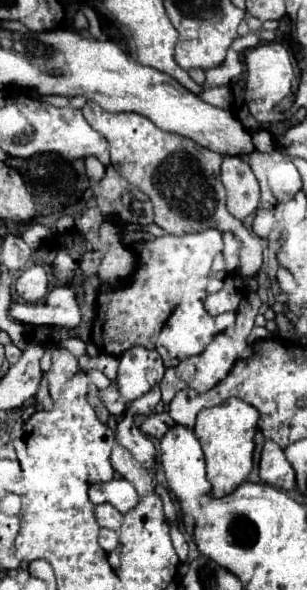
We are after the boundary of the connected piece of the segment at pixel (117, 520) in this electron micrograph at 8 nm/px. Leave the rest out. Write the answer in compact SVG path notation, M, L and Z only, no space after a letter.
M98 504L94 508L94 518L96 518L98 526L102 526L102 528L118 530L120 524L122 524L122 514L110 504Z

